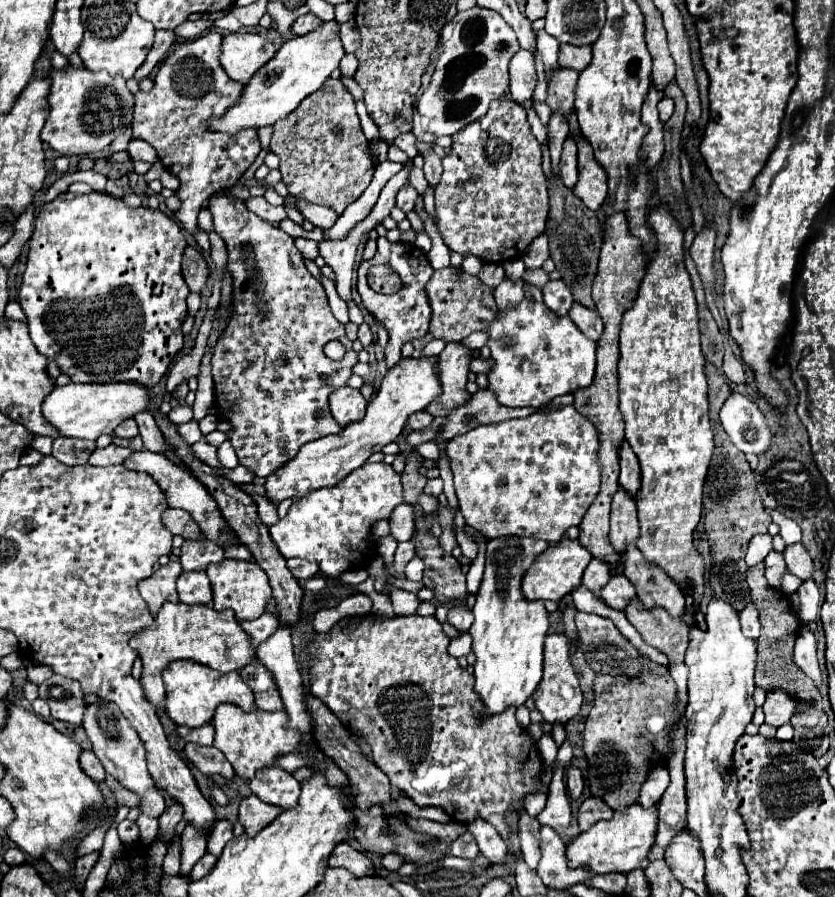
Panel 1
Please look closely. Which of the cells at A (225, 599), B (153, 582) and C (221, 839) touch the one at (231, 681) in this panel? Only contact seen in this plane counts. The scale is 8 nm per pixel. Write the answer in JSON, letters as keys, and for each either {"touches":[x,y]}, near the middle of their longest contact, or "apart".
{"A":"apart","B":"apart","C":"apart"}

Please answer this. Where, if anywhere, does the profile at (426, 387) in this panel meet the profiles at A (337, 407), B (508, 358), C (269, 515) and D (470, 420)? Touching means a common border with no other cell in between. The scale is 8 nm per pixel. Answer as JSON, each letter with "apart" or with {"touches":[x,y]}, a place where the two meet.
{"A":{"touches":[361,417]},"B":"apart","C":{"touches":[270,500]},"D":"apart"}

